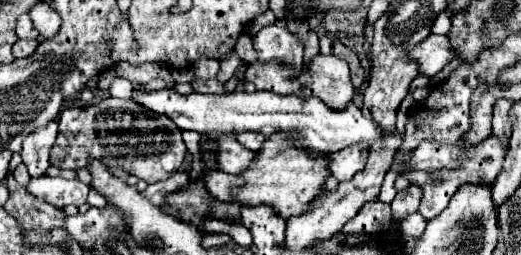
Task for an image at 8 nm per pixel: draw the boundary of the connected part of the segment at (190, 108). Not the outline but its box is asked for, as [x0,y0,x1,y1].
[132,90,404,154]

